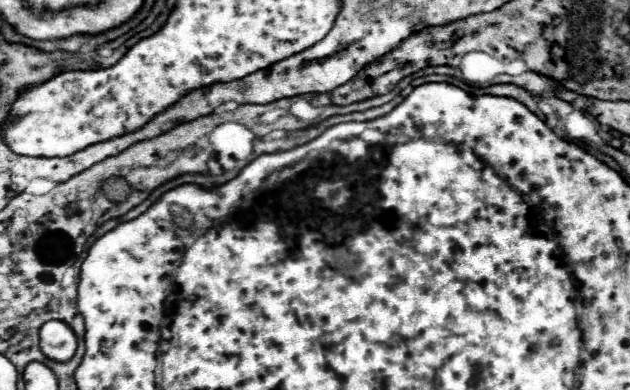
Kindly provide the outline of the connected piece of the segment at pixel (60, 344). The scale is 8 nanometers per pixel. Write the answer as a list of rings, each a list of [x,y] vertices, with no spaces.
[[[50,320],[40,328],[40,350],[46,358],[68,362],[76,352],[76,336],[64,322]]]

